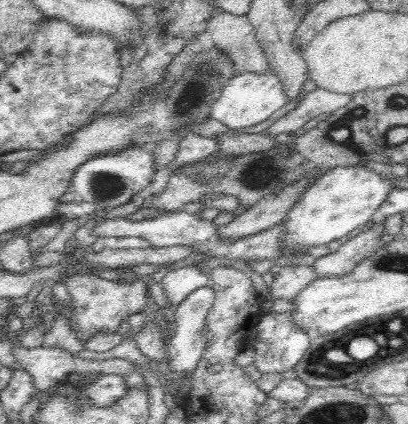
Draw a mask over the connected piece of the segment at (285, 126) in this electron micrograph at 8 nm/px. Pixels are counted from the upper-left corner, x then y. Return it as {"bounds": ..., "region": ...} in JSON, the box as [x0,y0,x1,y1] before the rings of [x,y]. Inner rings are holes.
{"bounds":[264,88,354,134],"region":[[[316,88],[309,91],[305,98],[302,98],[295,109],[275,121],[264,134],[292,133],[299,128],[303,128],[309,120],[315,117],[325,117],[326,115],[347,106],[353,100],[354,94],[337,94],[329,92],[324,88]]]}

